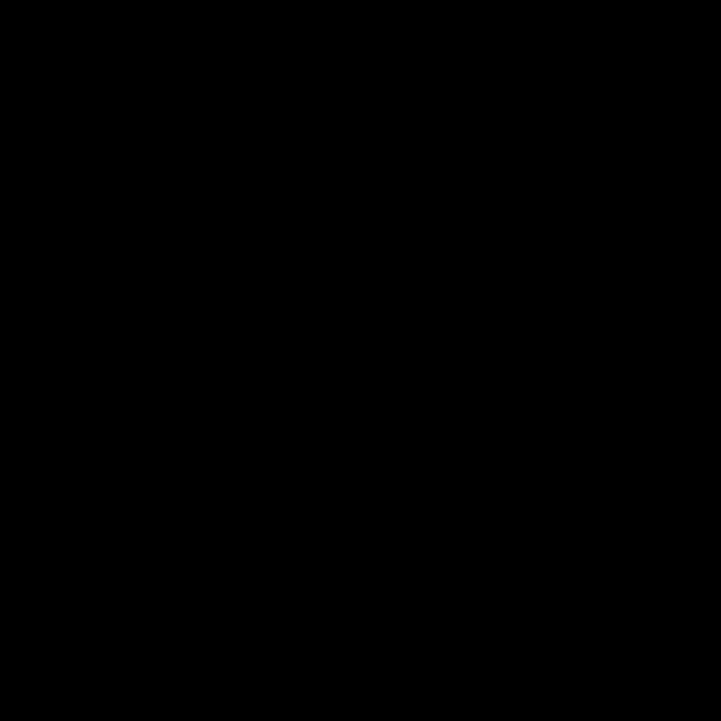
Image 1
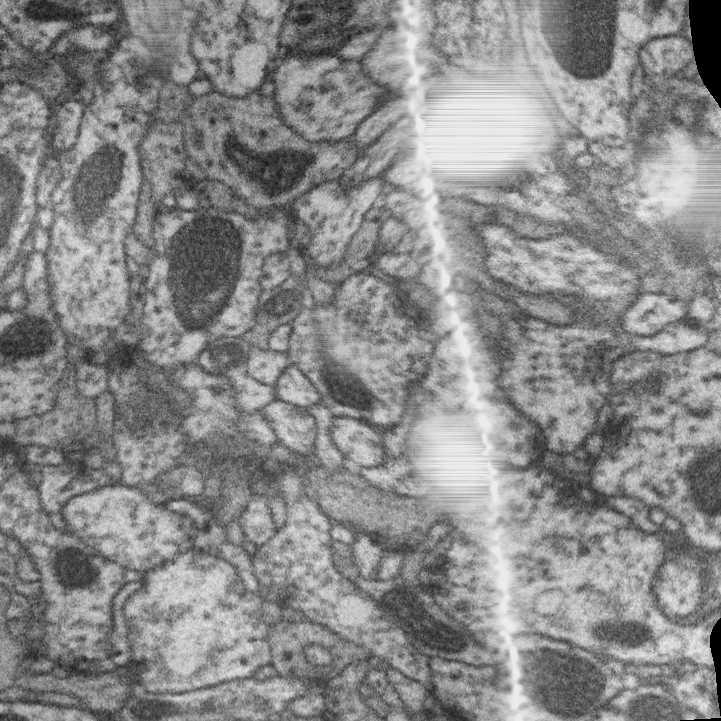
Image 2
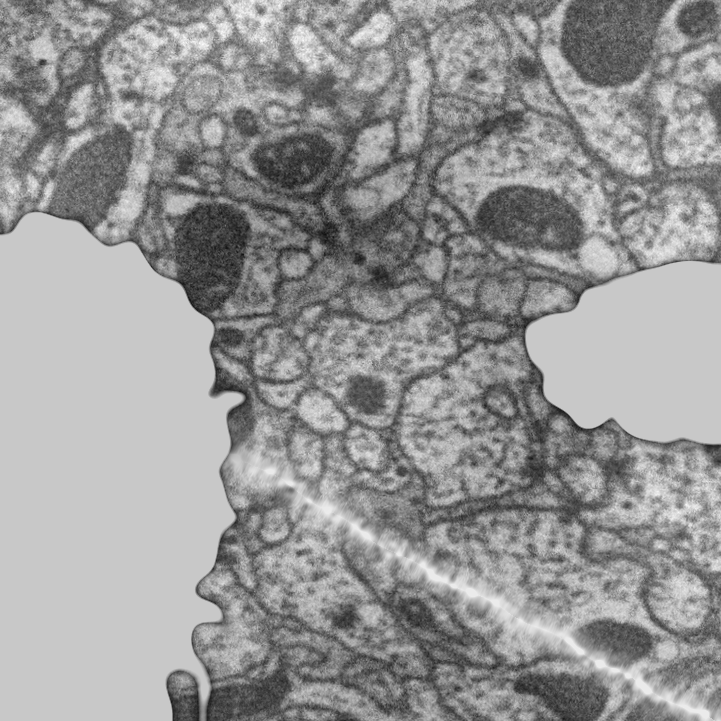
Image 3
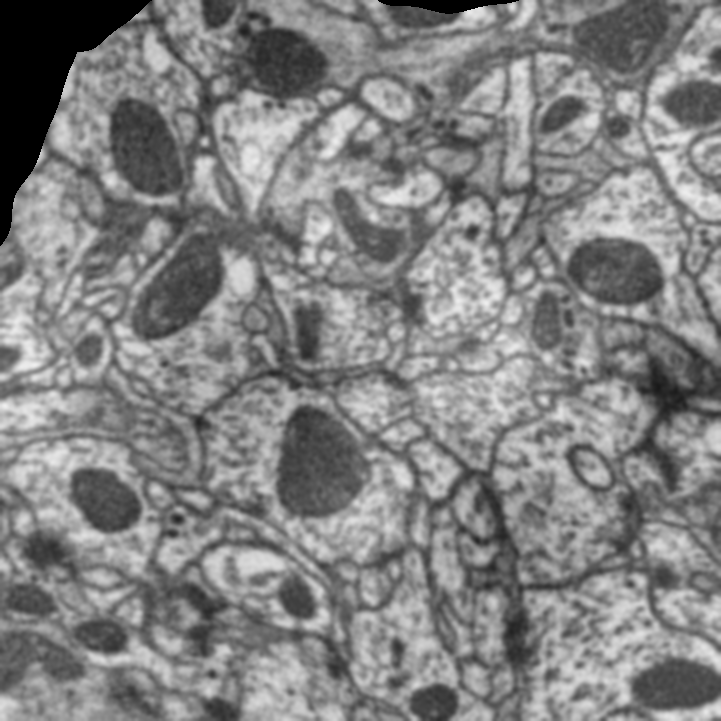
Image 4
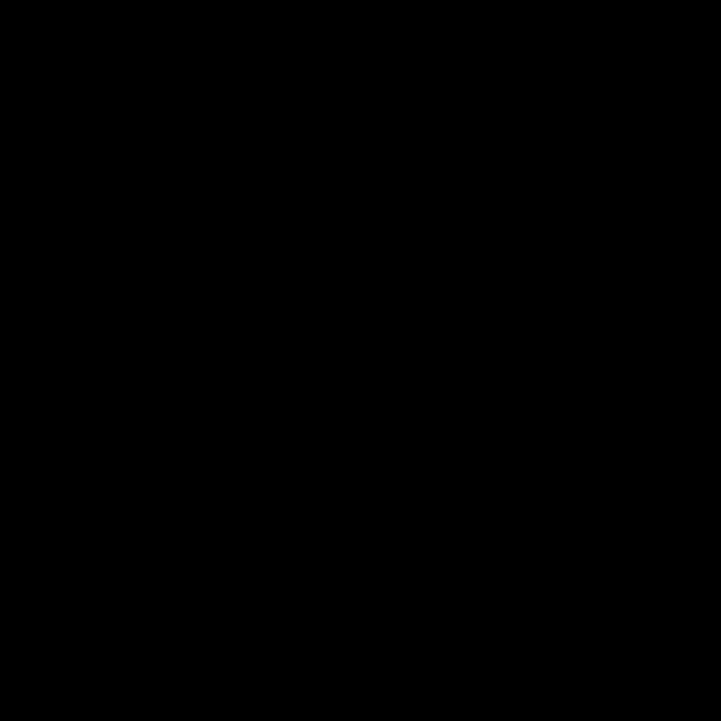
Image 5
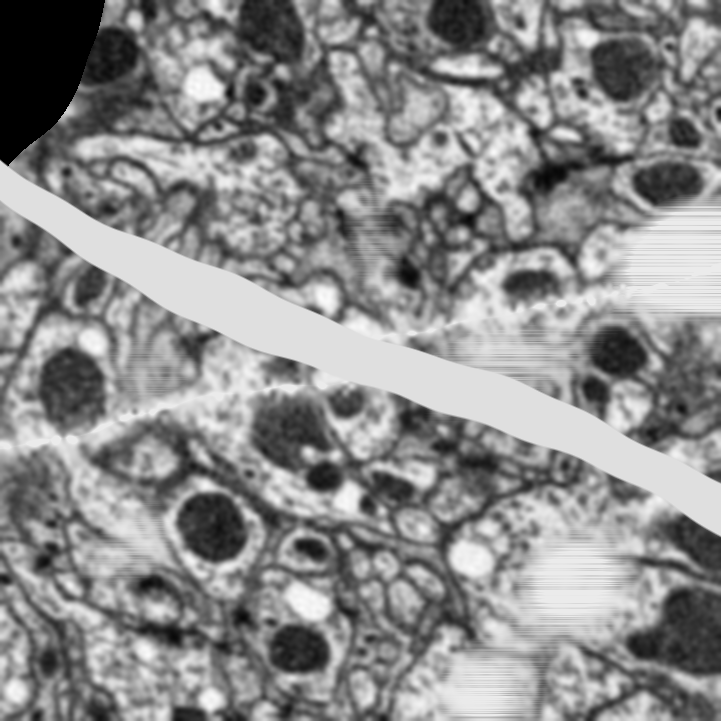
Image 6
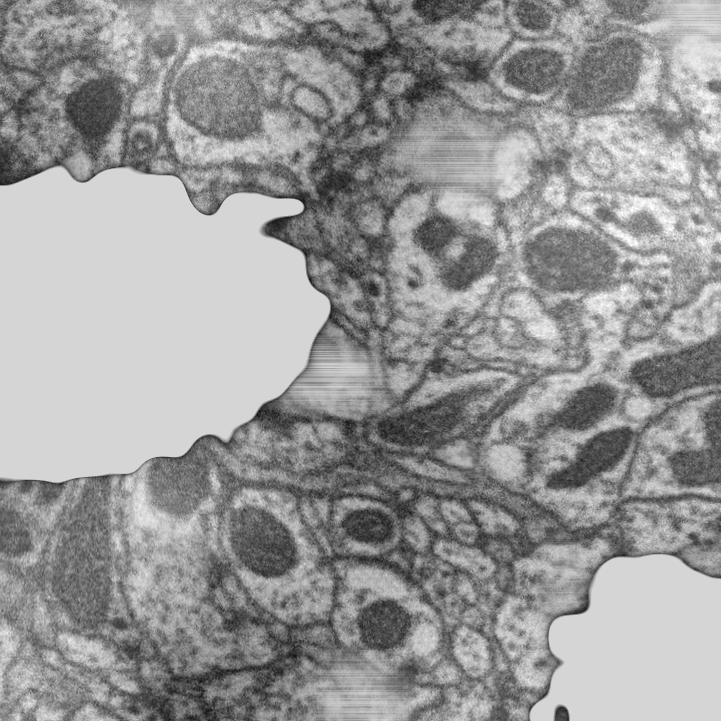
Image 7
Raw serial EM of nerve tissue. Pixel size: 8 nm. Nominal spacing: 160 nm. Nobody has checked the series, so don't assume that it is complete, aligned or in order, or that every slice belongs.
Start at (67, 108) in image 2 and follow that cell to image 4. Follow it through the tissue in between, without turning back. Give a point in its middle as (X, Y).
(205, 189)

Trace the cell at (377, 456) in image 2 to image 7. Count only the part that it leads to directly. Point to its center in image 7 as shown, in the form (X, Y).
(495, 521)

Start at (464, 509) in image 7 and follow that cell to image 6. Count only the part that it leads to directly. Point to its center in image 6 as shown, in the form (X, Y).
(406, 603)

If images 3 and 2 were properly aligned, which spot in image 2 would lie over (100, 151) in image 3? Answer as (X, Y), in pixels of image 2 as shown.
(98, 166)

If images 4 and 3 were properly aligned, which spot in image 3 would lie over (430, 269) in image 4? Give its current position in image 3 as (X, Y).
(336, 198)

